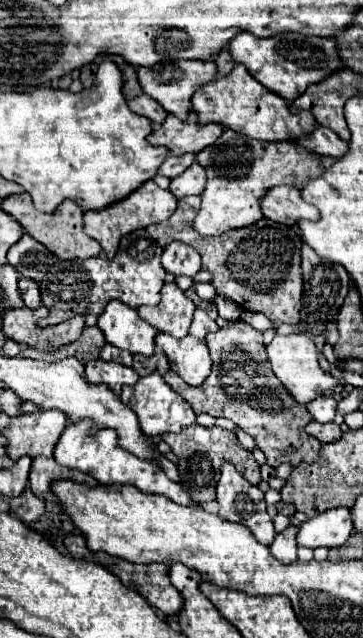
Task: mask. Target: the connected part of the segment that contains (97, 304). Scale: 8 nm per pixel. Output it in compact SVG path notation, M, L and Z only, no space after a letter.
M135 230L121 238L119 252L113 260L107 258L89 258L89 260L71 260L63 262L57 272L45 274L39 282L41 302L47 306L49 316L41 320L41 326L55 326L73 318L75 314L101 314L111 300L119 300L129 308L139 308L143 304L155 306L161 298L161 286L165 270L161 266L163 248L147 234L147 230Z

